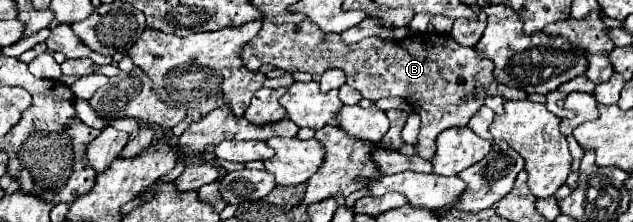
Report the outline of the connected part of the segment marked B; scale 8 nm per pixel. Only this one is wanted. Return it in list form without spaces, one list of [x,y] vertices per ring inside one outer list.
[[[265,20],[259,34],[243,48],[243,64],[247,70],[259,70],[263,64],[273,64],[287,72],[309,72],[309,74],[323,74],[331,66],[337,66],[345,70],[347,84],[359,90],[363,98],[369,98],[373,102],[377,102],[383,96],[405,98],[411,104],[411,108],[415,108],[415,112],[421,116],[421,134],[415,144],[415,154],[421,156],[423,160],[431,160],[435,152],[437,134],[453,126],[467,126],[467,122],[477,114],[477,110],[483,106],[483,100],[487,96],[501,96],[505,100],[525,100],[529,96],[525,90],[495,82],[495,76],[493,76],[495,66],[491,66],[489,58],[479,56],[475,48],[463,48],[451,36],[435,34],[435,32],[409,34],[403,40],[365,38],[357,44],[345,44],[341,40],[341,34],[323,34],[323,30],[319,30],[313,22],[307,22],[307,20],[301,24],[273,24]]]

